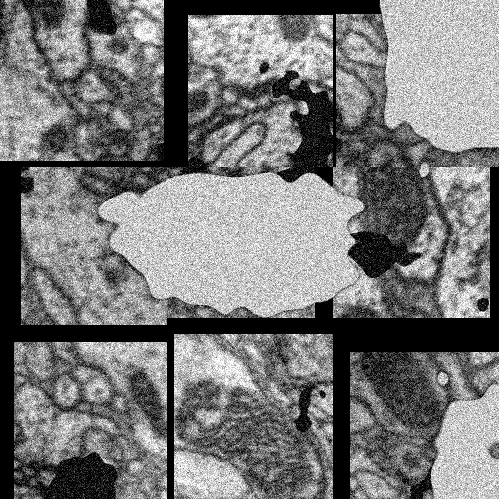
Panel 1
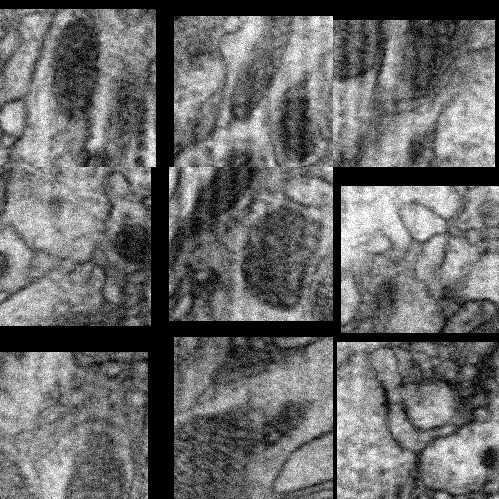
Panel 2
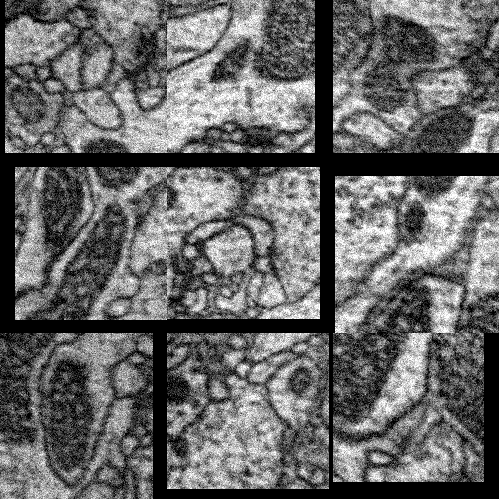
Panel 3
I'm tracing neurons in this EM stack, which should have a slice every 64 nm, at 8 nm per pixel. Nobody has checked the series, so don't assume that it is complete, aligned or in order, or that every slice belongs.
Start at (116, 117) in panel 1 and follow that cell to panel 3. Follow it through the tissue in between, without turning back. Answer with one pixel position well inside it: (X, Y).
(128, 381)

